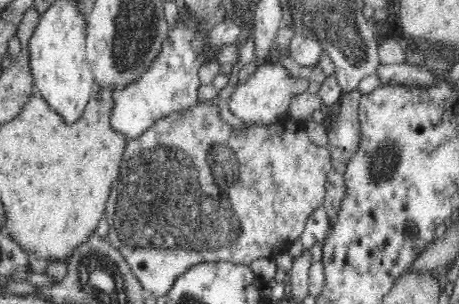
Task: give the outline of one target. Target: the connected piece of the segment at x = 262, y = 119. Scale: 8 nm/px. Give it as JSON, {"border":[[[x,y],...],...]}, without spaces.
{"border":[[[274,60],[258,67],[244,83],[236,85],[235,90],[231,93],[228,107],[235,118],[246,123],[272,123],[274,119],[280,119],[284,111],[287,111],[292,98],[296,95],[292,93],[296,93],[294,79],[282,63]]]}

